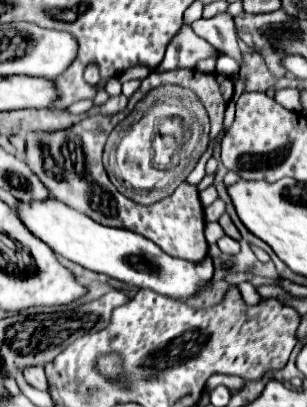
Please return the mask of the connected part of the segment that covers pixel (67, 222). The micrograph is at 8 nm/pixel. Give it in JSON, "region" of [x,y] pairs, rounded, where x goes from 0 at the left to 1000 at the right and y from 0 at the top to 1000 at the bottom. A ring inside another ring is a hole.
{"region":[[[137,491],[65,501],[59,521],[65,541],[85,550],[85,560],[143,590],[182,624],[300,663],[345,673],[358,683],[397,688],[410,698],[436,698],[450,708],[489,708],[528,727],[567,732],[567,737],[612,737],[645,732],[678,693],[691,693],[697,678],[697,649],[691,634],[671,629],[651,639],[651,649],[625,649],[567,629],[547,629],[521,604],[508,604],[495,590],[430,570],[430,565],[391,565],[365,555],[332,555],[287,536],[280,526],[221,511],[195,491]]]}

